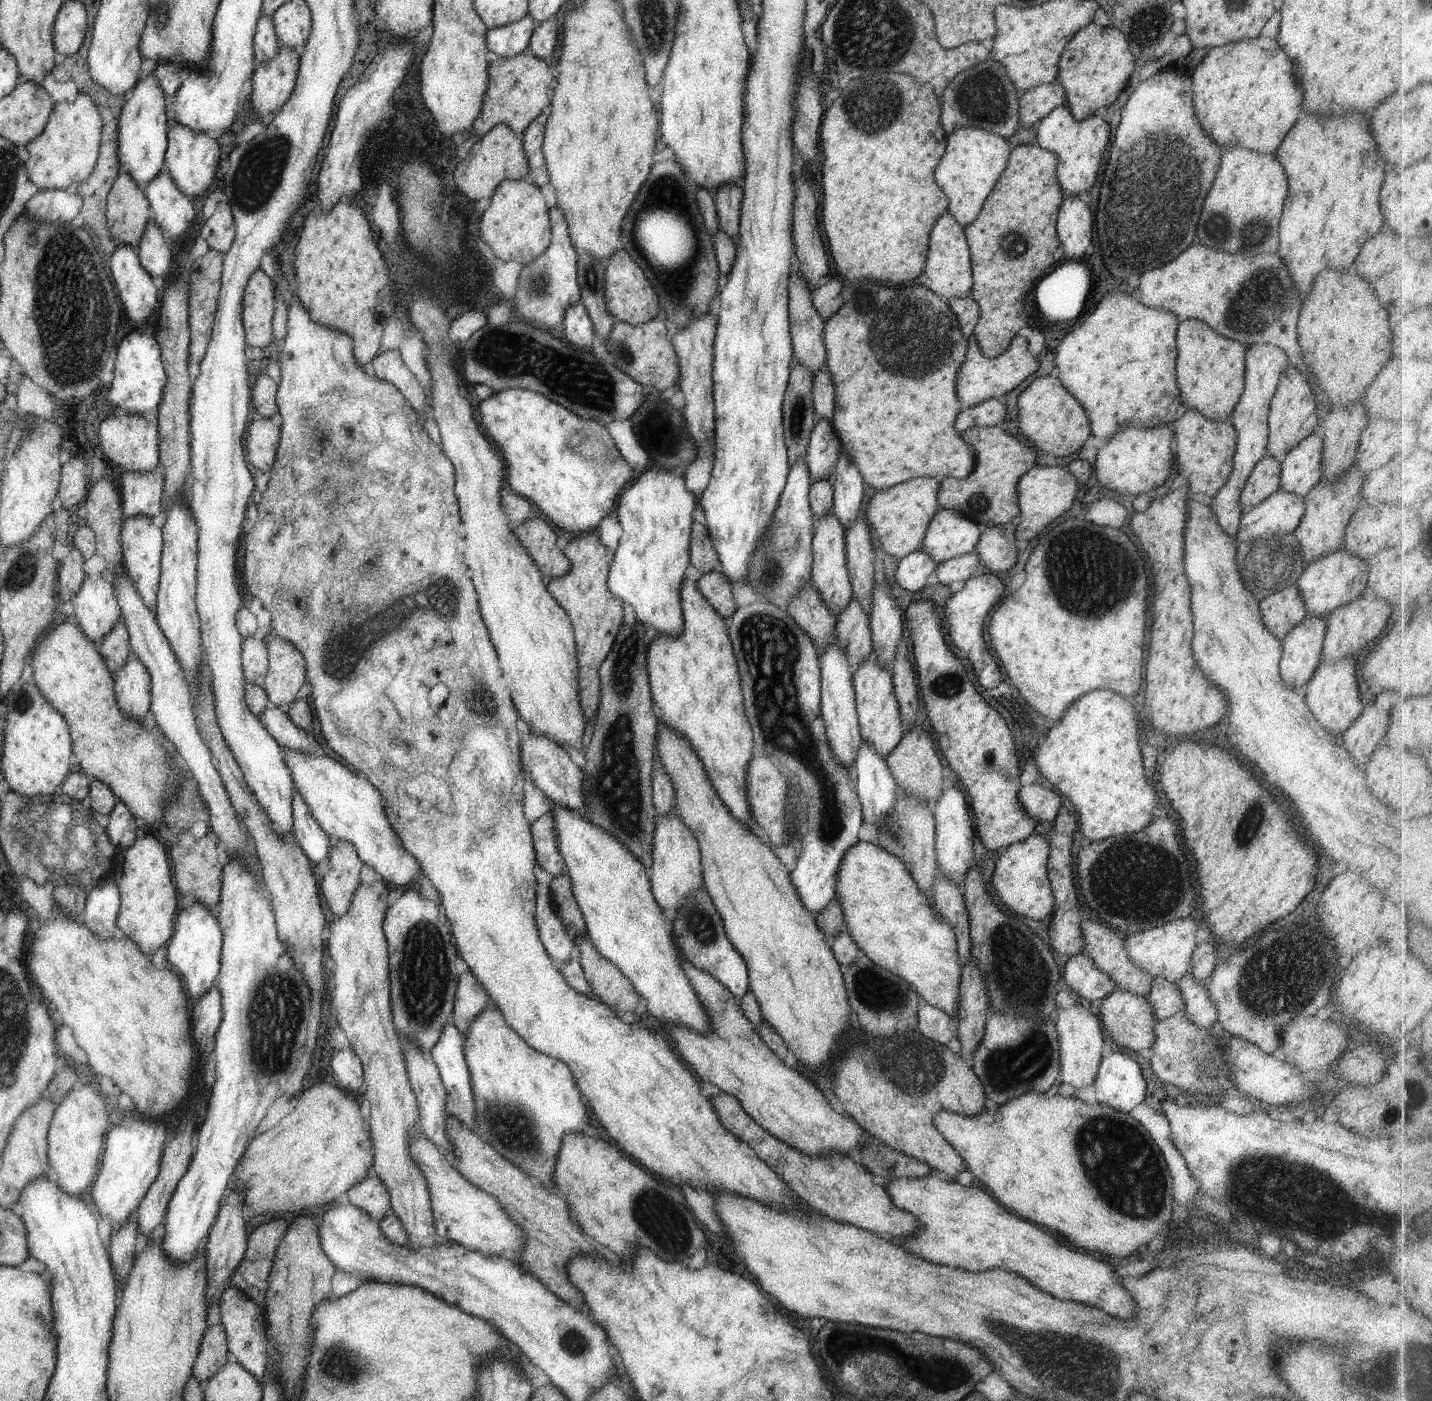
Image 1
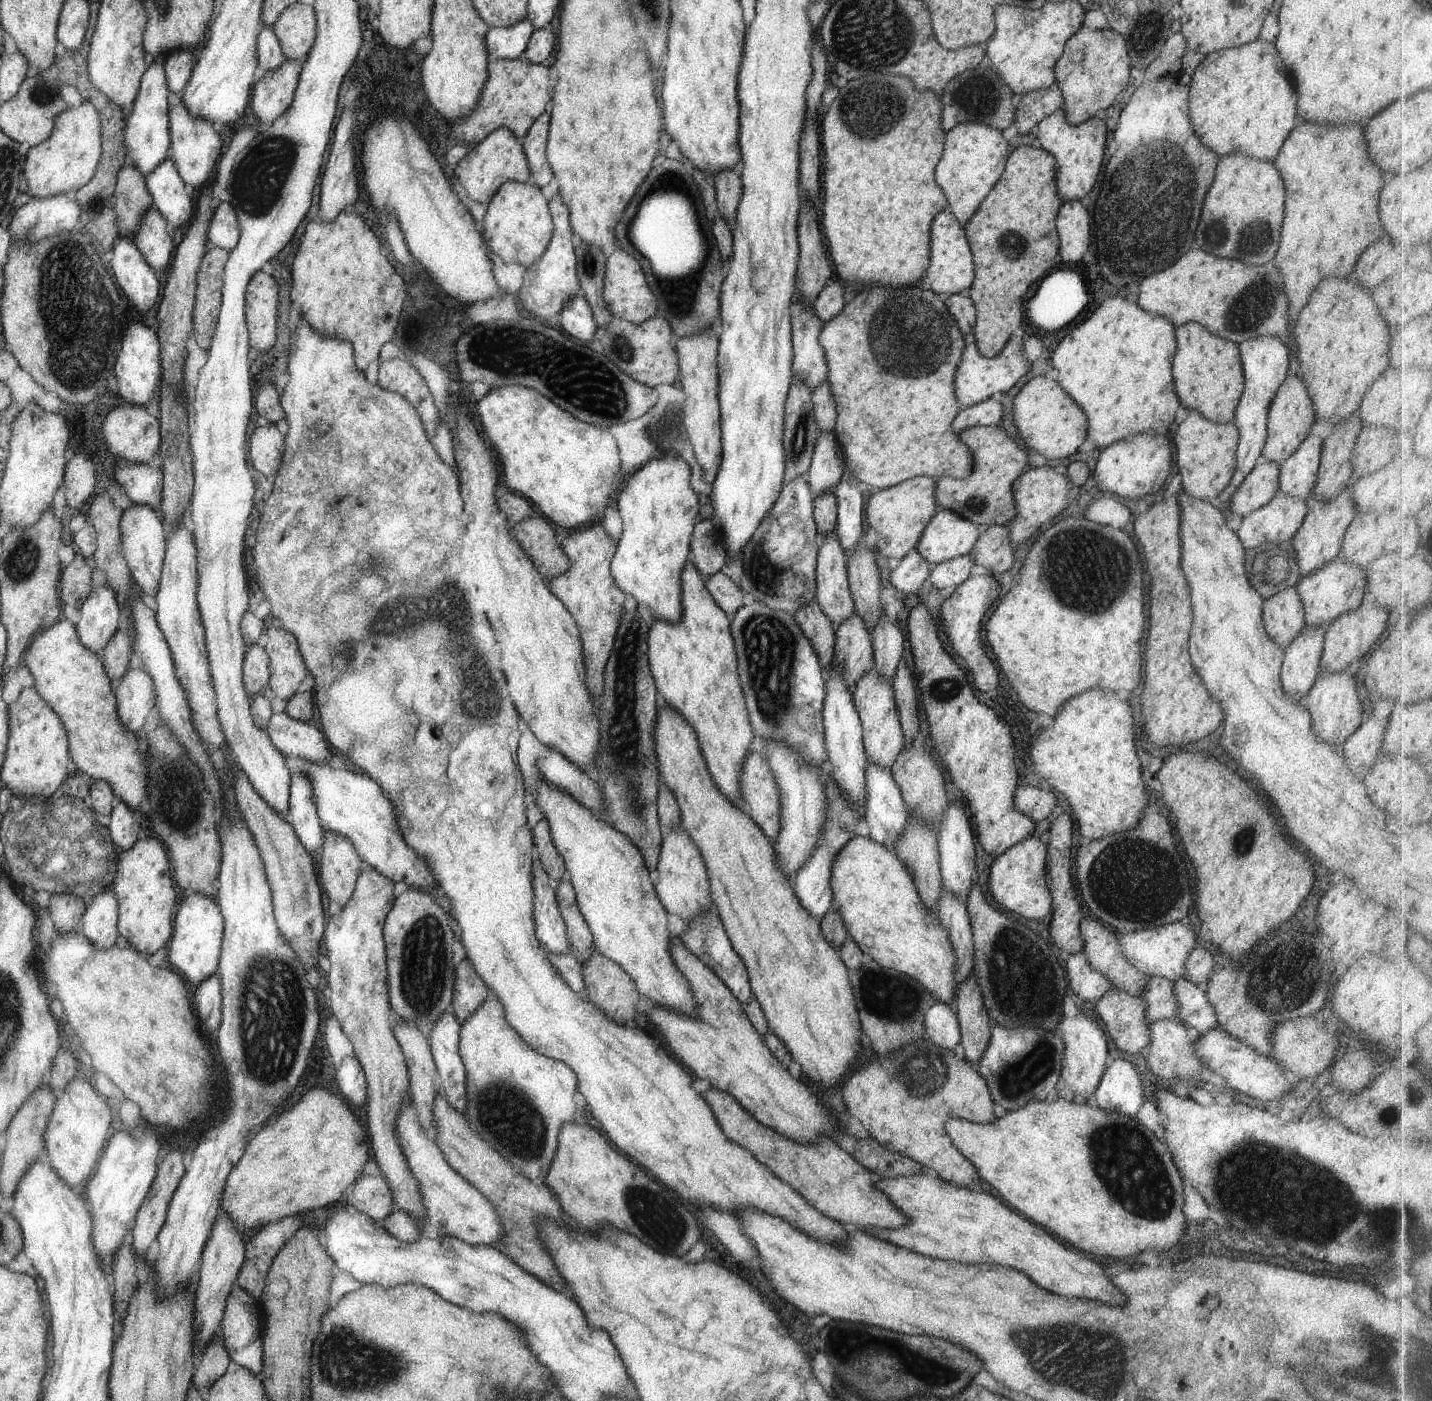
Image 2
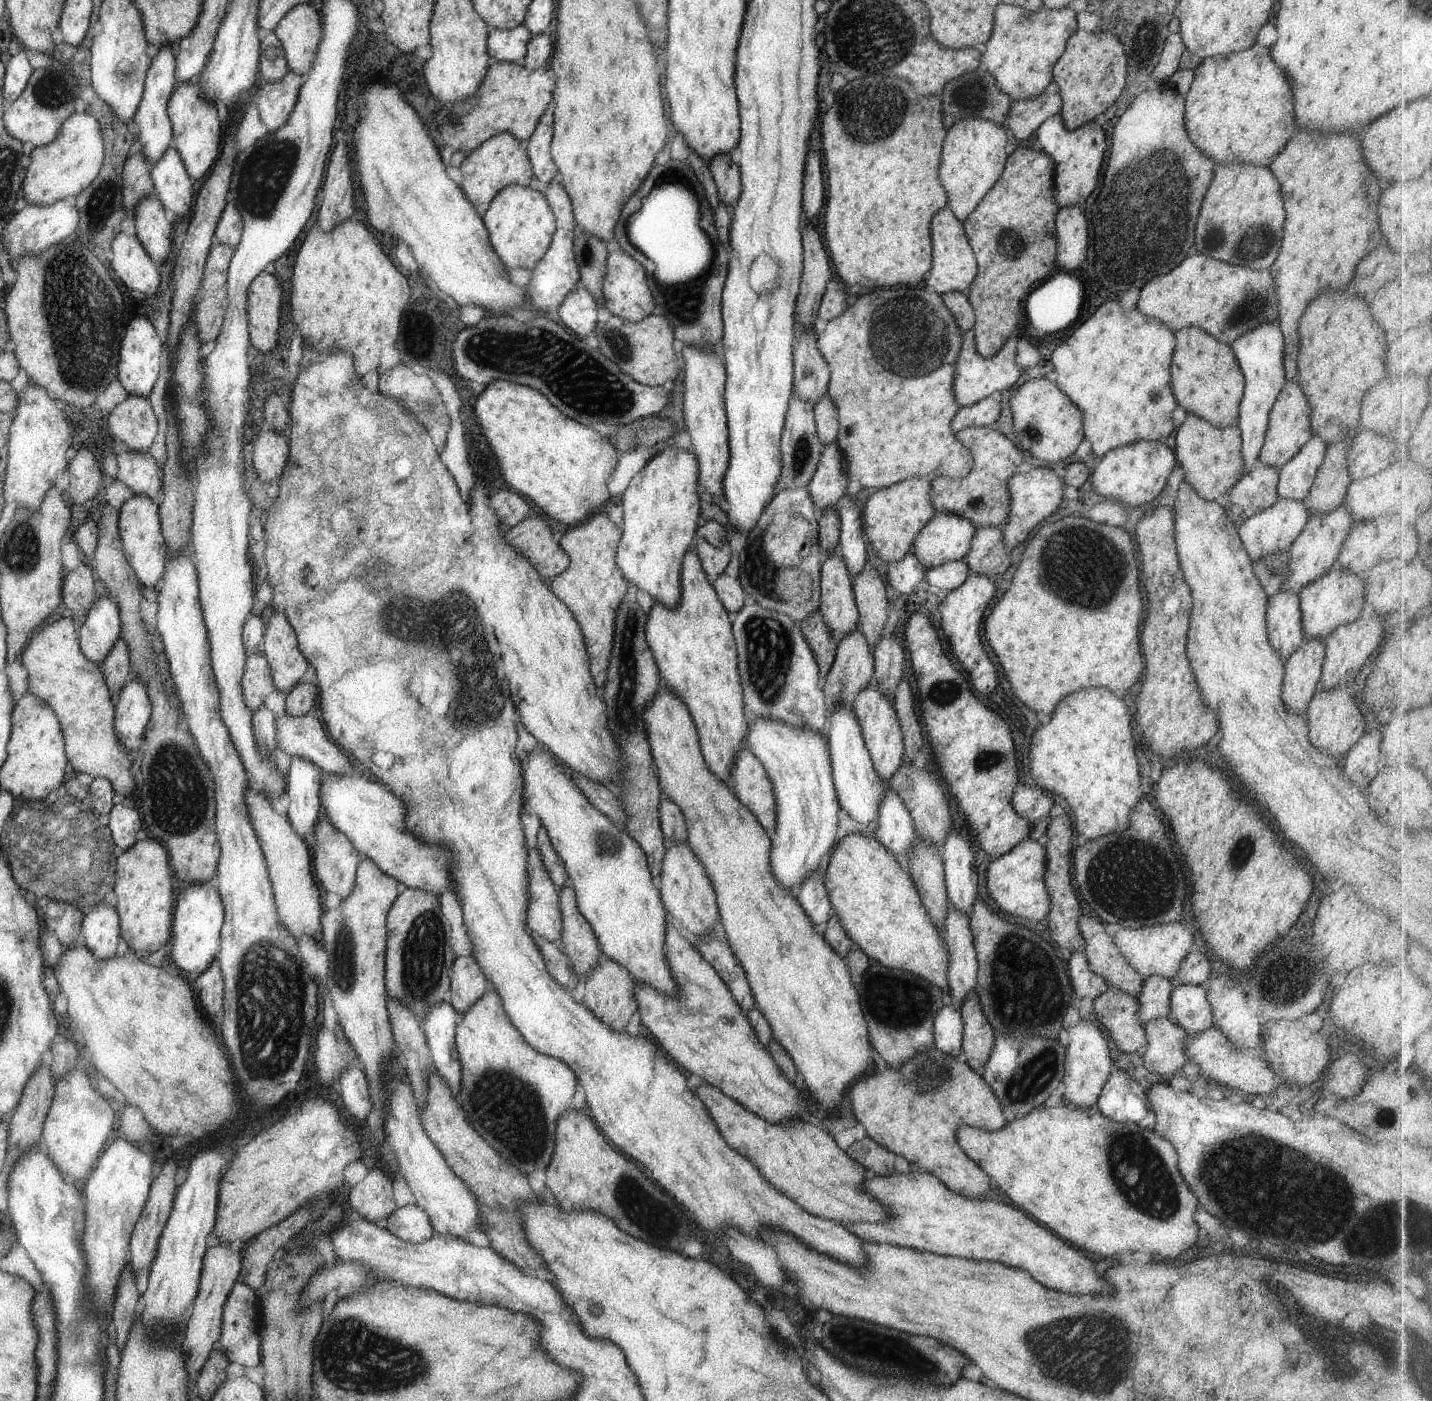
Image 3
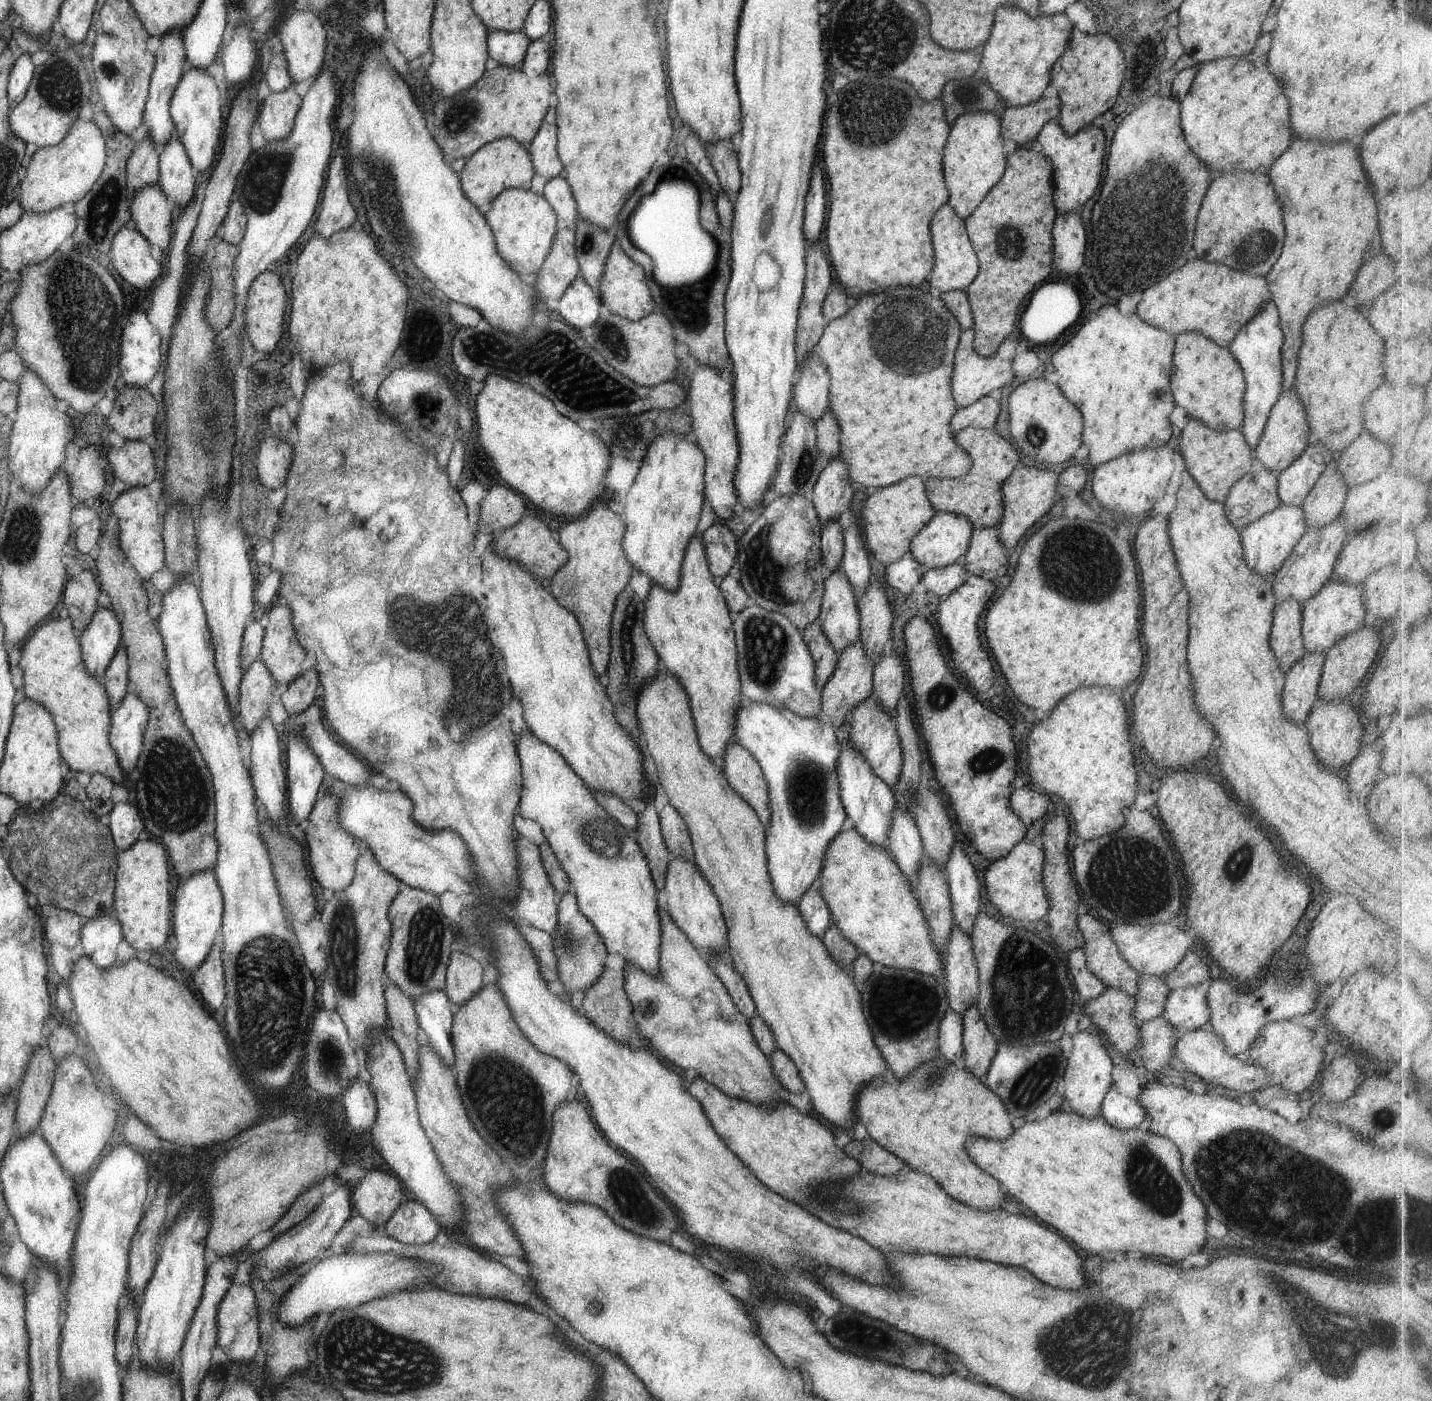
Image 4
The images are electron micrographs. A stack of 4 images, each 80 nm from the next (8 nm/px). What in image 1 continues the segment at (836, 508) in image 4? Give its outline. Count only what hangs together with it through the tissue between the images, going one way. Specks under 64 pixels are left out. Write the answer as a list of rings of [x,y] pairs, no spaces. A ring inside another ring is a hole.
[[[819,420],[811,432],[805,460],[812,482],[828,479],[837,465],[841,449],[836,431],[830,421]]]

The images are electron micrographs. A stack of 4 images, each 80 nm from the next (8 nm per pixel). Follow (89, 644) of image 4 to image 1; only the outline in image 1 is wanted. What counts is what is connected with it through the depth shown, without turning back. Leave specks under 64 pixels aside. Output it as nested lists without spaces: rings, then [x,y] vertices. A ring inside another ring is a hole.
[[[104,573],[87,575],[82,588],[71,600],[82,632],[97,646],[122,616],[114,587],[104,578]]]

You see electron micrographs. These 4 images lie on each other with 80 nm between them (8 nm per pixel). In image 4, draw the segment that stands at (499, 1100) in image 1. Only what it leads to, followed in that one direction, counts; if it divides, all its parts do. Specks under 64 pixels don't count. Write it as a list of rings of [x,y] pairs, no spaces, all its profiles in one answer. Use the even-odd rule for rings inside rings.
[[[494,984],[482,987],[456,1012],[451,1028],[455,1059],[453,1072],[469,1119],[481,1136],[498,1152],[509,1166],[539,1168],[544,1164],[553,1130],[552,1112],[566,1100],[572,1086],[572,1070],[558,1058],[540,1052],[520,1030],[501,989]]]

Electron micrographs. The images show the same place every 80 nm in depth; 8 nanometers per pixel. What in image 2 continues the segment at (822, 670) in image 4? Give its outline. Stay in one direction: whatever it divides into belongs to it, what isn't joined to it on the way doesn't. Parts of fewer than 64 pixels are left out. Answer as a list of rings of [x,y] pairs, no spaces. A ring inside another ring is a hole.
[[[816,600],[804,605],[793,616],[816,652],[823,670],[831,668],[835,653],[835,630]]]

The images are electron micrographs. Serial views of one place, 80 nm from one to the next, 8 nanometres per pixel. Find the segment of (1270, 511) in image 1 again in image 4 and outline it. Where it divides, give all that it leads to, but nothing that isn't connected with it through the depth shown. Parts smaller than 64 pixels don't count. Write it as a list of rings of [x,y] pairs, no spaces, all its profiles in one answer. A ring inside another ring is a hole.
[[[1280,504],[1278,508],[1240,531],[1244,560],[1254,572],[1268,580],[1272,579],[1307,531],[1305,514],[1301,507]]]

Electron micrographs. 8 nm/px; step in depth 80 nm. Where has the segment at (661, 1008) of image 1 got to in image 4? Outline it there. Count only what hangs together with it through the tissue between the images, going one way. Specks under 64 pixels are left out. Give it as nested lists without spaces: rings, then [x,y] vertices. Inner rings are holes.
[[[528,727],[522,729],[519,736],[521,740],[517,747],[521,759],[521,774],[525,777],[525,790],[521,792],[518,814],[541,826],[546,842],[569,876],[572,892],[577,893],[581,911],[603,938],[609,954],[622,955],[627,960],[626,964],[635,964],[641,971],[657,975],[660,962],[661,922],[660,908],[654,898],[658,890],[634,832],[618,824],[597,803],[594,793],[577,772],[574,772],[562,753],[540,740]]]

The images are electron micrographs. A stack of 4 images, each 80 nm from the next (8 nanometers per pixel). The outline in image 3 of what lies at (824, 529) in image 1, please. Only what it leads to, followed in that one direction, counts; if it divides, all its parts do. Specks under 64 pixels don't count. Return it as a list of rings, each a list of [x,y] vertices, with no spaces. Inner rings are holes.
[[[838,552],[827,554],[821,568],[819,613],[826,626],[844,638],[858,626],[859,612],[853,591],[853,576]]]

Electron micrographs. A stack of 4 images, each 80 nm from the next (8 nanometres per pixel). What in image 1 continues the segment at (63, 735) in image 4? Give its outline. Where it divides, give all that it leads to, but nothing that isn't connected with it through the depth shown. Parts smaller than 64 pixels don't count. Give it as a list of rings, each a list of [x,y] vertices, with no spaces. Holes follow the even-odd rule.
[[[61,620],[46,636],[39,640],[38,646],[31,652],[33,681],[44,697],[69,723],[72,730],[73,751],[78,756],[80,770],[88,776],[97,778],[90,784],[87,803],[95,812],[110,814],[117,801],[124,803],[137,820],[146,820],[154,824],[162,820],[165,808],[171,803],[177,789],[177,775],[171,771],[171,760],[177,757],[164,749],[158,742],[159,733],[147,732],[142,722],[132,720],[123,713],[117,704],[116,680],[105,659],[100,653],[97,644],[94,644],[80,626]]]

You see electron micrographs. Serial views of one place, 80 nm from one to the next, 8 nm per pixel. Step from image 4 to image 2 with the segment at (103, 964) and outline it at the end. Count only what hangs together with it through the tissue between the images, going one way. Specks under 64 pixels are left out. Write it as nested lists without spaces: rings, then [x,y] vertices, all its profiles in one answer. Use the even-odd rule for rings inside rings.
[[[112,888],[97,894],[85,907],[84,914],[80,917],[80,924],[77,932],[85,936],[98,950],[109,949],[116,945],[118,932],[116,932],[116,922],[118,922],[119,900],[116,894],[110,892]]]

